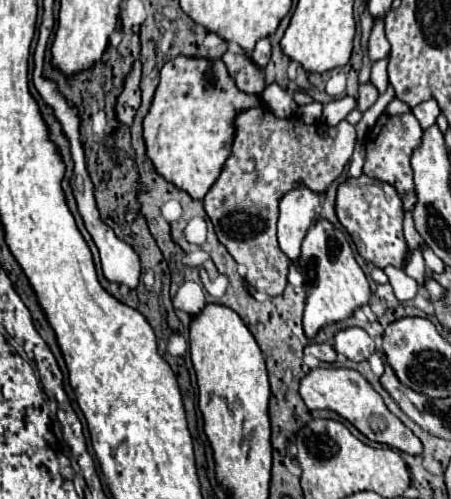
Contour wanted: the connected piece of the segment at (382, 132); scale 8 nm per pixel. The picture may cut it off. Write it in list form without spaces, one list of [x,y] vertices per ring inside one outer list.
[[[400,114],[400,116],[380,116],[376,126],[370,132],[370,140],[366,142],[366,164],[364,164],[364,174],[370,178],[378,178],[382,182],[392,184],[404,202],[404,210],[412,210],[416,204],[416,194],[414,194],[414,182],[412,182],[412,166],[410,166],[410,156],[414,148],[420,146],[422,138],[422,128],[416,120],[414,114]]]

